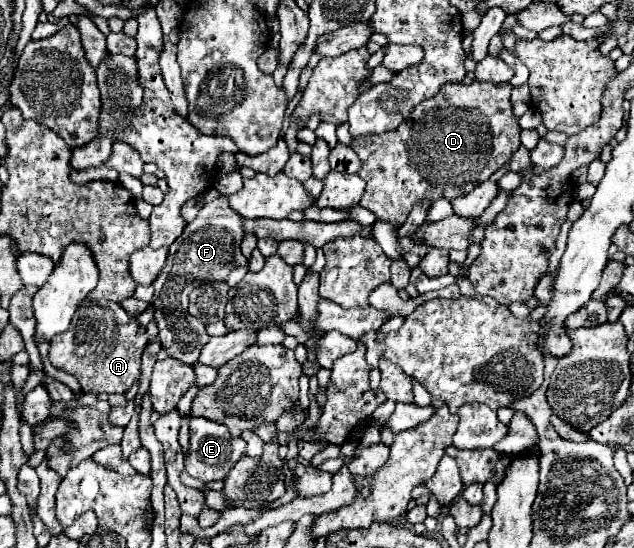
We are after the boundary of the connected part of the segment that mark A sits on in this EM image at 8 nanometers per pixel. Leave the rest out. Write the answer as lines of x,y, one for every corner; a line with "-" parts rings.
84,299
72,317
70,329
54,335
50,341
48,359
56,369
74,375
84,393
126,393
140,377
140,357
144,347
146,333
138,331
138,321
118,303
94,303

